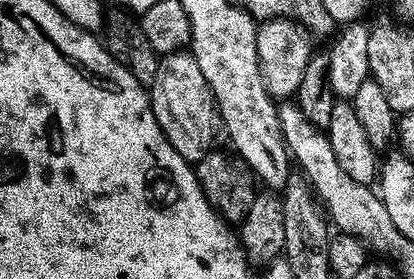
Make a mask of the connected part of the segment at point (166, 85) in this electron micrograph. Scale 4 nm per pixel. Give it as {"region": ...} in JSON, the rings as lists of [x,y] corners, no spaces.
{"region":[[[184,49],[174,51],[163,56],[158,63],[148,91],[153,116],[156,117],[156,123],[160,125],[169,144],[191,165],[196,165],[213,148],[217,103],[193,52]]]}

